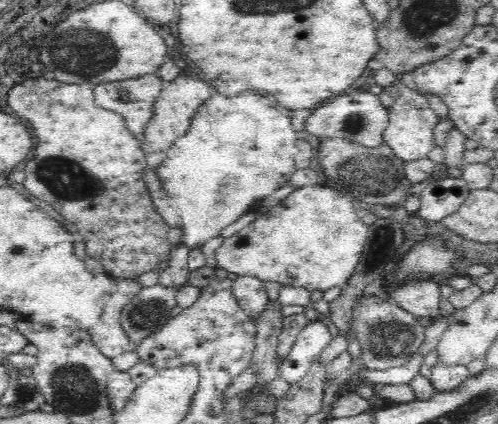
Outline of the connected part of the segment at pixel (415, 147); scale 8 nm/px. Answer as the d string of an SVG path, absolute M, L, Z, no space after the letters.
M397 81L383 88L379 94L379 100L388 113L388 126L383 132L384 144L405 162L427 158L427 153L435 147L434 127L439 121L439 116L430 108L424 94L413 91Z

